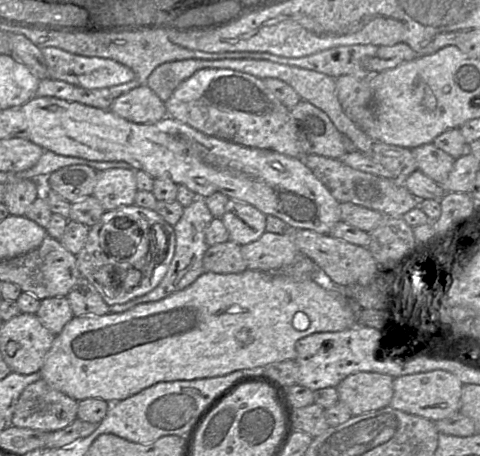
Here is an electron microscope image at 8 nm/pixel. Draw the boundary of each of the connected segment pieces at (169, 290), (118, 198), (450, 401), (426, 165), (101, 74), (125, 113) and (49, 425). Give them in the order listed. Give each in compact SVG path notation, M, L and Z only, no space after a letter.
M197 197L191 205L185 207L181 219L173 226L176 236L176 249L165 277L151 292L124 304L111 306L111 312L122 313L140 304L162 300L195 282L205 272L203 257L208 247L210 247L206 243L206 230L213 219L214 216L209 211L203 198Z
M125 168L99 171L93 196L106 211L135 204L138 192L135 172Z
M441 369L399 376L394 378L394 395L390 406L433 422L439 421L460 410L462 386L457 376Z
M433 143L411 149L417 169L438 184L443 184L454 165L455 159Z
M56 47L40 50L46 61L48 78L51 79L94 90L135 79L135 73L130 68L110 59L75 55Z
M146 85L120 96L108 110L135 124L154 124L167 116L164 102Z
M43 379L21 393L11 425L44 432L60 430L77 419L78 401L53 389Z

